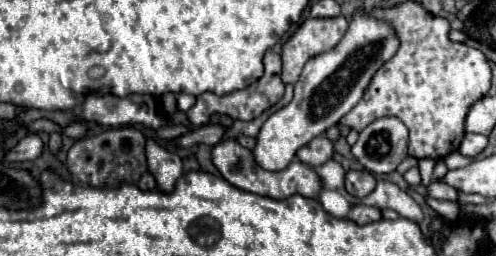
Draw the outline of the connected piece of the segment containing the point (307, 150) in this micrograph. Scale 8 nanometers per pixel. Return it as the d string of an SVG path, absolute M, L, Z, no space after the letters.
M324 135L314 137L308 145L304 145L304 147L296 153L296 157L298 157L302 163L310 165L310 167L318 167L318 165L326 163L328 159L332 159L332 155L334 155L334 143L328 141L328 137L324 137Z

